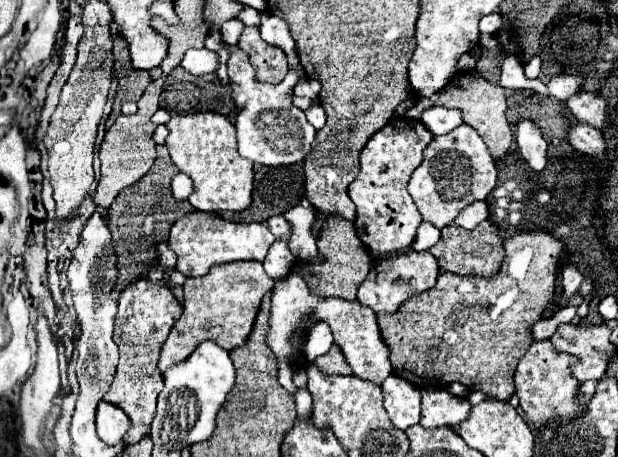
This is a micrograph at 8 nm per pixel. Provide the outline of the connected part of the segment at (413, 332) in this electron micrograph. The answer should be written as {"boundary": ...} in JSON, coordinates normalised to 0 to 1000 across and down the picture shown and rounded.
{"boundary":[[[872,503],[872,508],[843,508],[830,521],[820,521],[814,530],[814,543],[817,543],[817,565],[814,565],[814,578],[807,586],[807,595],[794,608],[778,608],[778,604],[743,604],[743,600],[730,600],[730,595],[710,595],[707,604],[707,621],[694,635],[694,639],[684,639],[684,643],[675,643],[675,648],[665,648],[642,683],[636,687],[617,687],[610,691],[610,705],[613,705],[613,718],[617,718],[617,740],[623,744],[623,753],[629,757],[629,788],[633,788],[633,801],[636,801],[636,814],[655,832],[662,832],[665,840],[672,840],[675,849],[723,849],[730,836],[746,836],[752,840],[759,853],[772,853],[772,858],[782,858],[788,867],[788,875],[824,875],[833,858],[833,845],[830,845],[830,818],[833,818],[833,805],[843,788],[843,779],[853,770],[856,753],[859,753],[859,735],[856,735],[856,722],[859,722],[859,709],[866,709],[875,691],[879,691],[879,678],[885,674],[885,665],[892,661],[895,652],[895,639],[898,639],[898,591],[901,591],[901,569],[905,569],[905,556],[911,547],[911,530],[898,525],[888,508],[882,503]]]}

